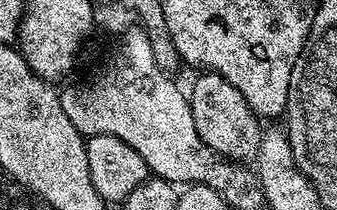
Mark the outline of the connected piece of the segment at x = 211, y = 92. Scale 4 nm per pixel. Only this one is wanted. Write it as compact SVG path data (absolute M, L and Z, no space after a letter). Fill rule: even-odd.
M214 71L199 76L199 79L188 87L192 121L196 121L196 133L200 133L208 149L221 155L223 159L229 159L231 163L253 164L260 153L260 141L264 130L260 117L250 108L248 101L244 101L240 89L236 89L232 81L224 81L224 77L220 77Z

